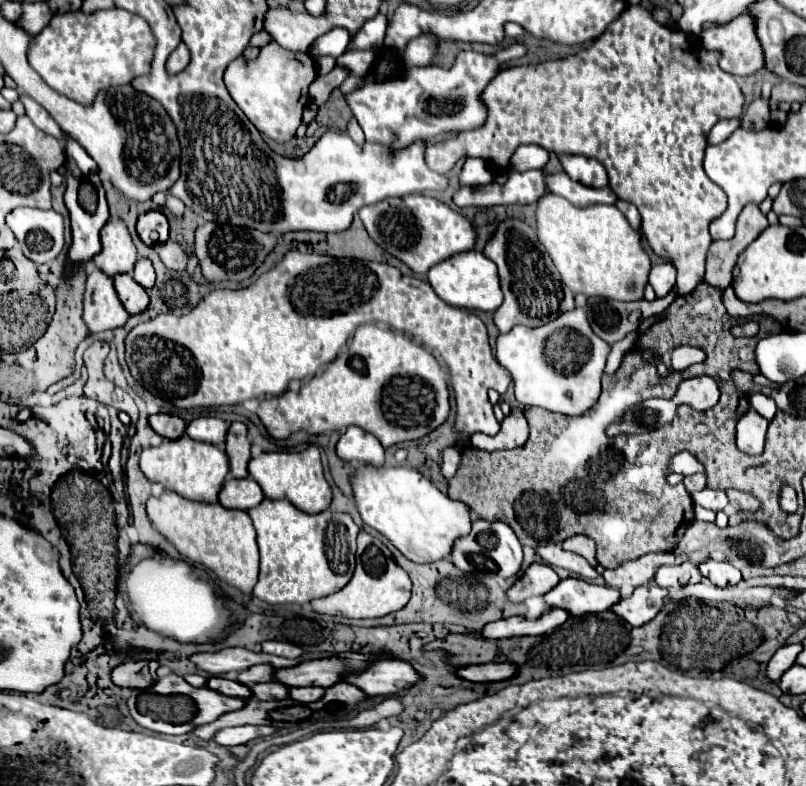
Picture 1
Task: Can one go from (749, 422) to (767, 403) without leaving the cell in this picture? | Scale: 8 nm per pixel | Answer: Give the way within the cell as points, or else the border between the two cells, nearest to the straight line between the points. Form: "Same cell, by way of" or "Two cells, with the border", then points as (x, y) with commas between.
Two cells, with the border (749, 404), (752, 407), (754, 407), (754, 410), (756, 410), (758, 414), (762, 415), (764, 418), (766, 418), (767, 421), (769, 421)

